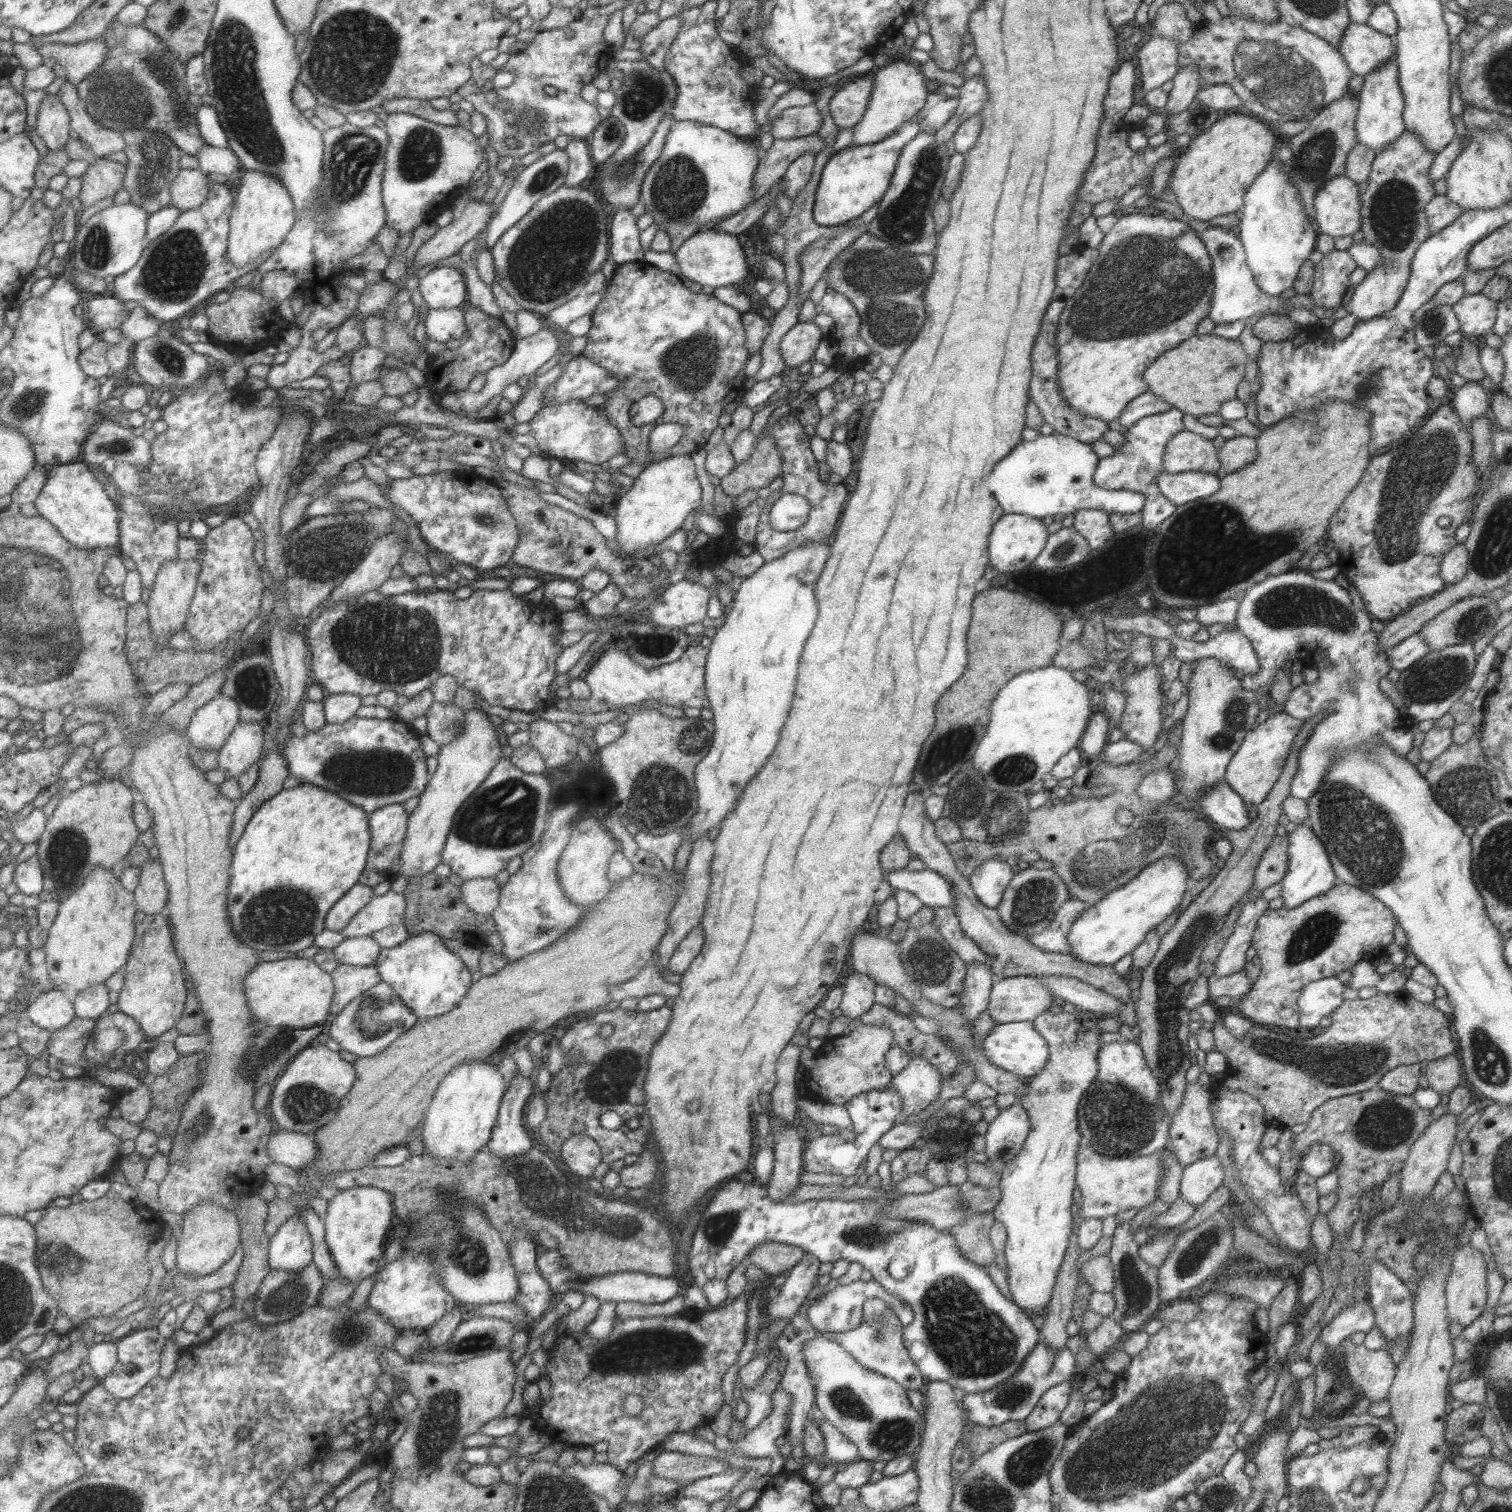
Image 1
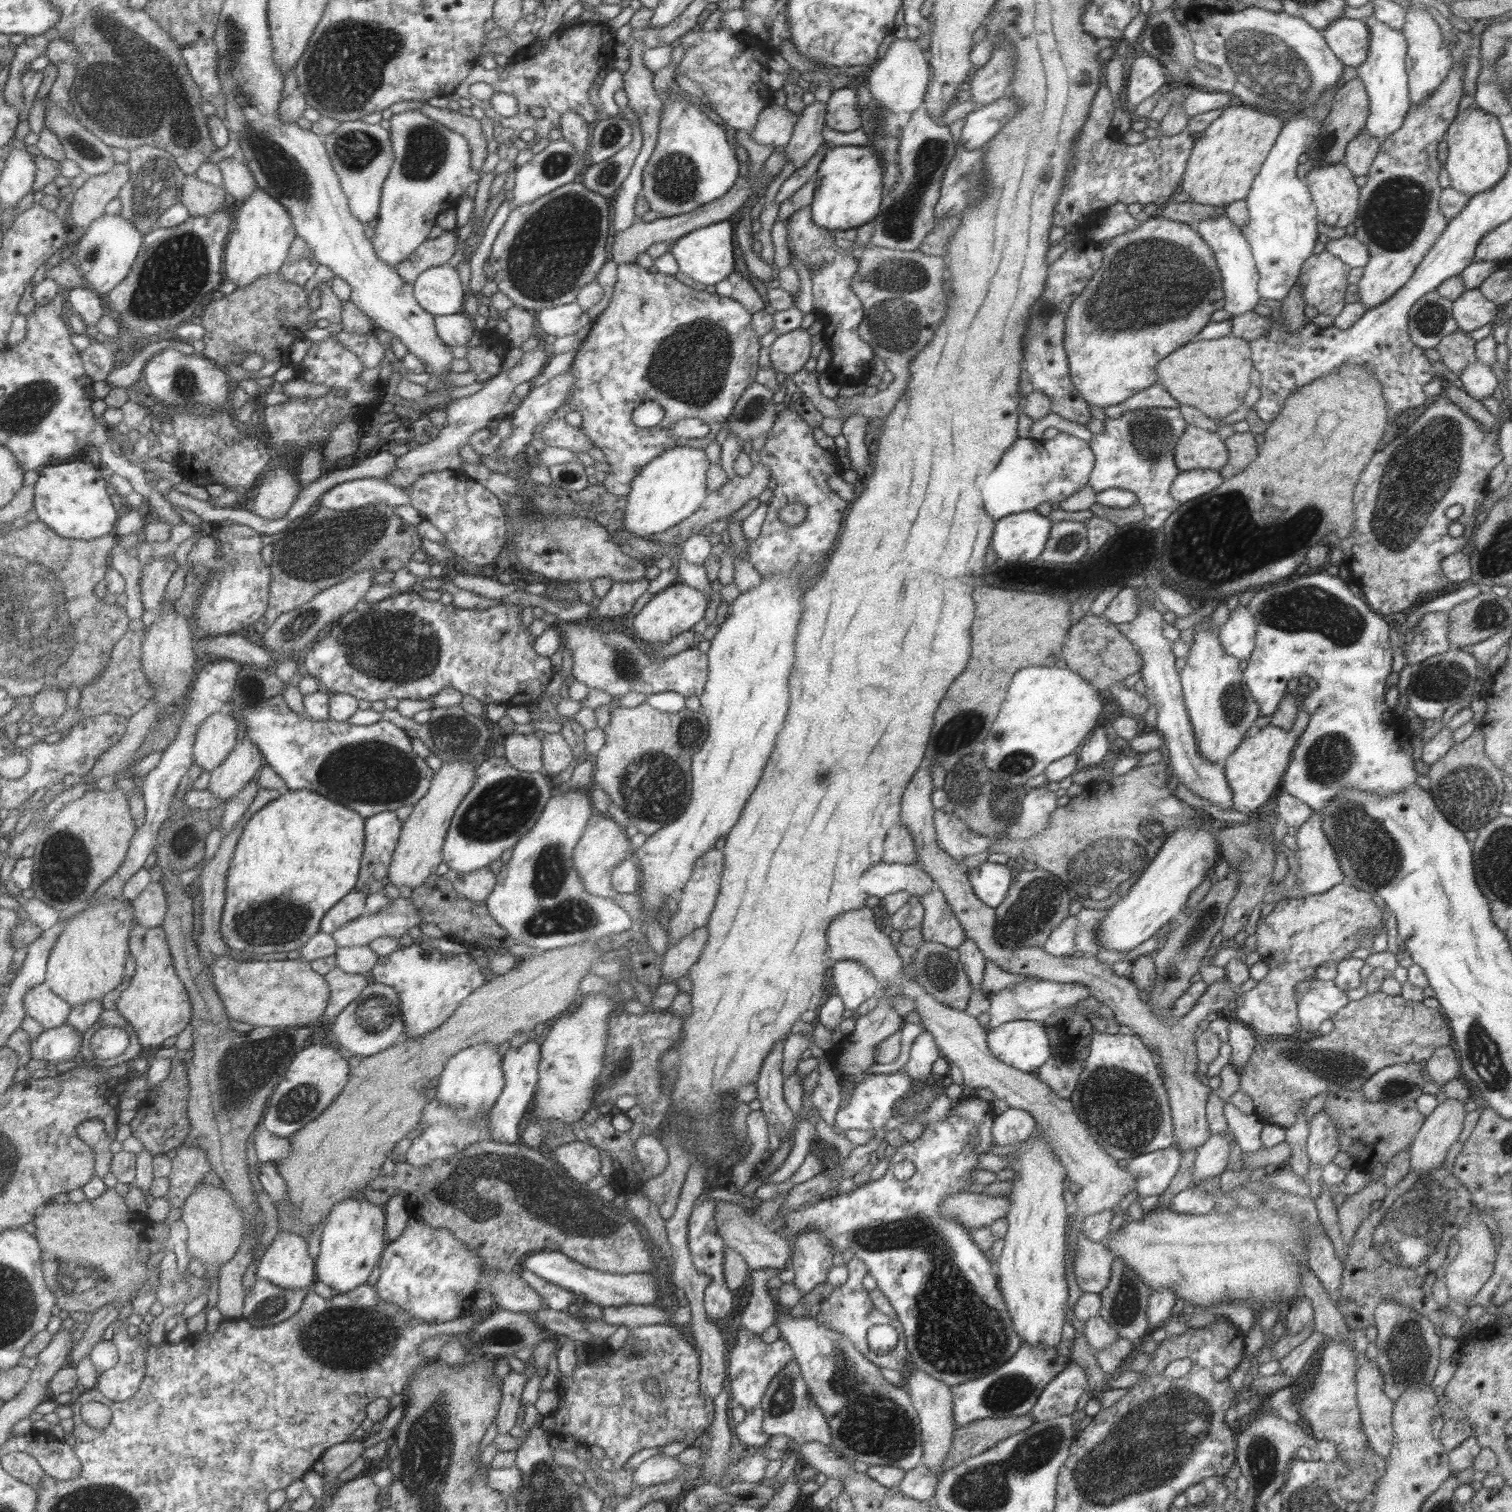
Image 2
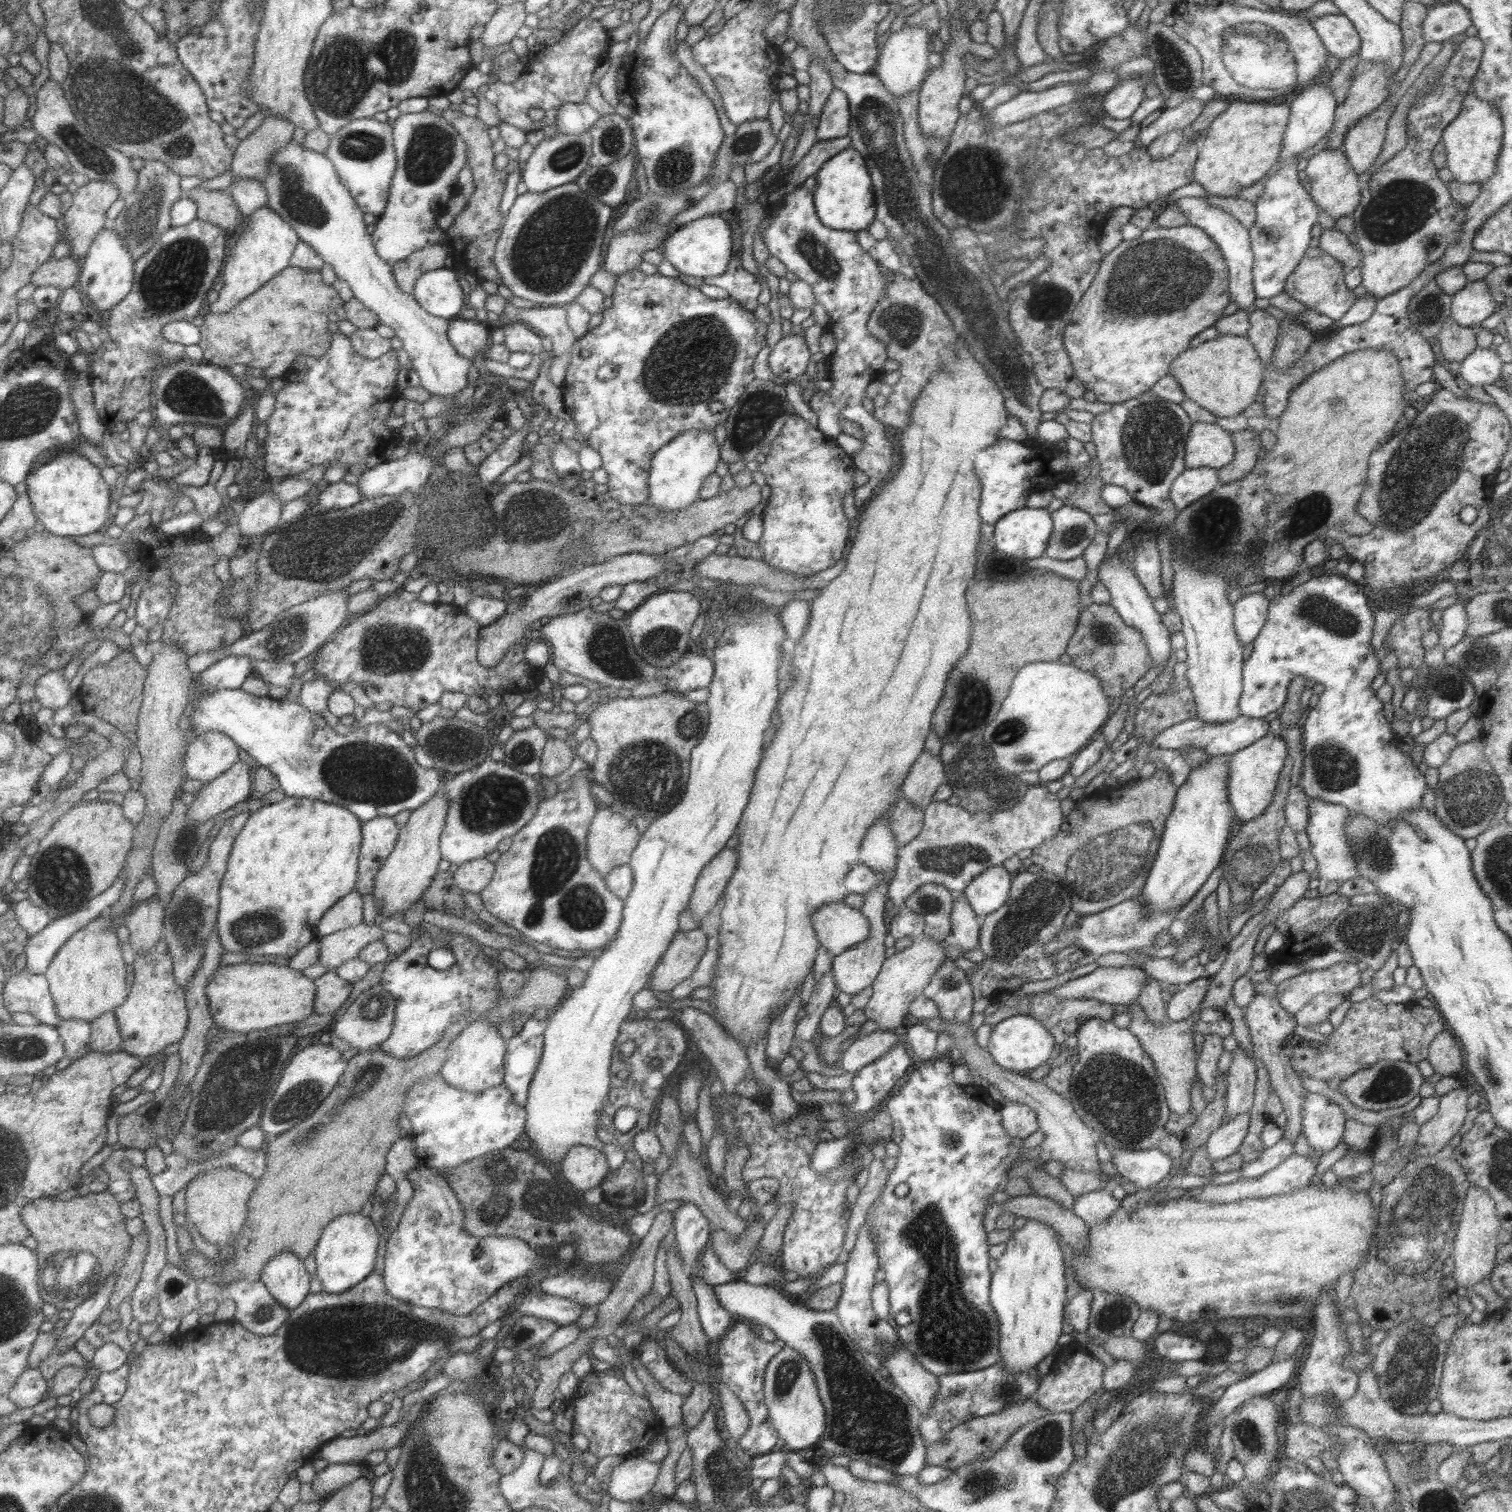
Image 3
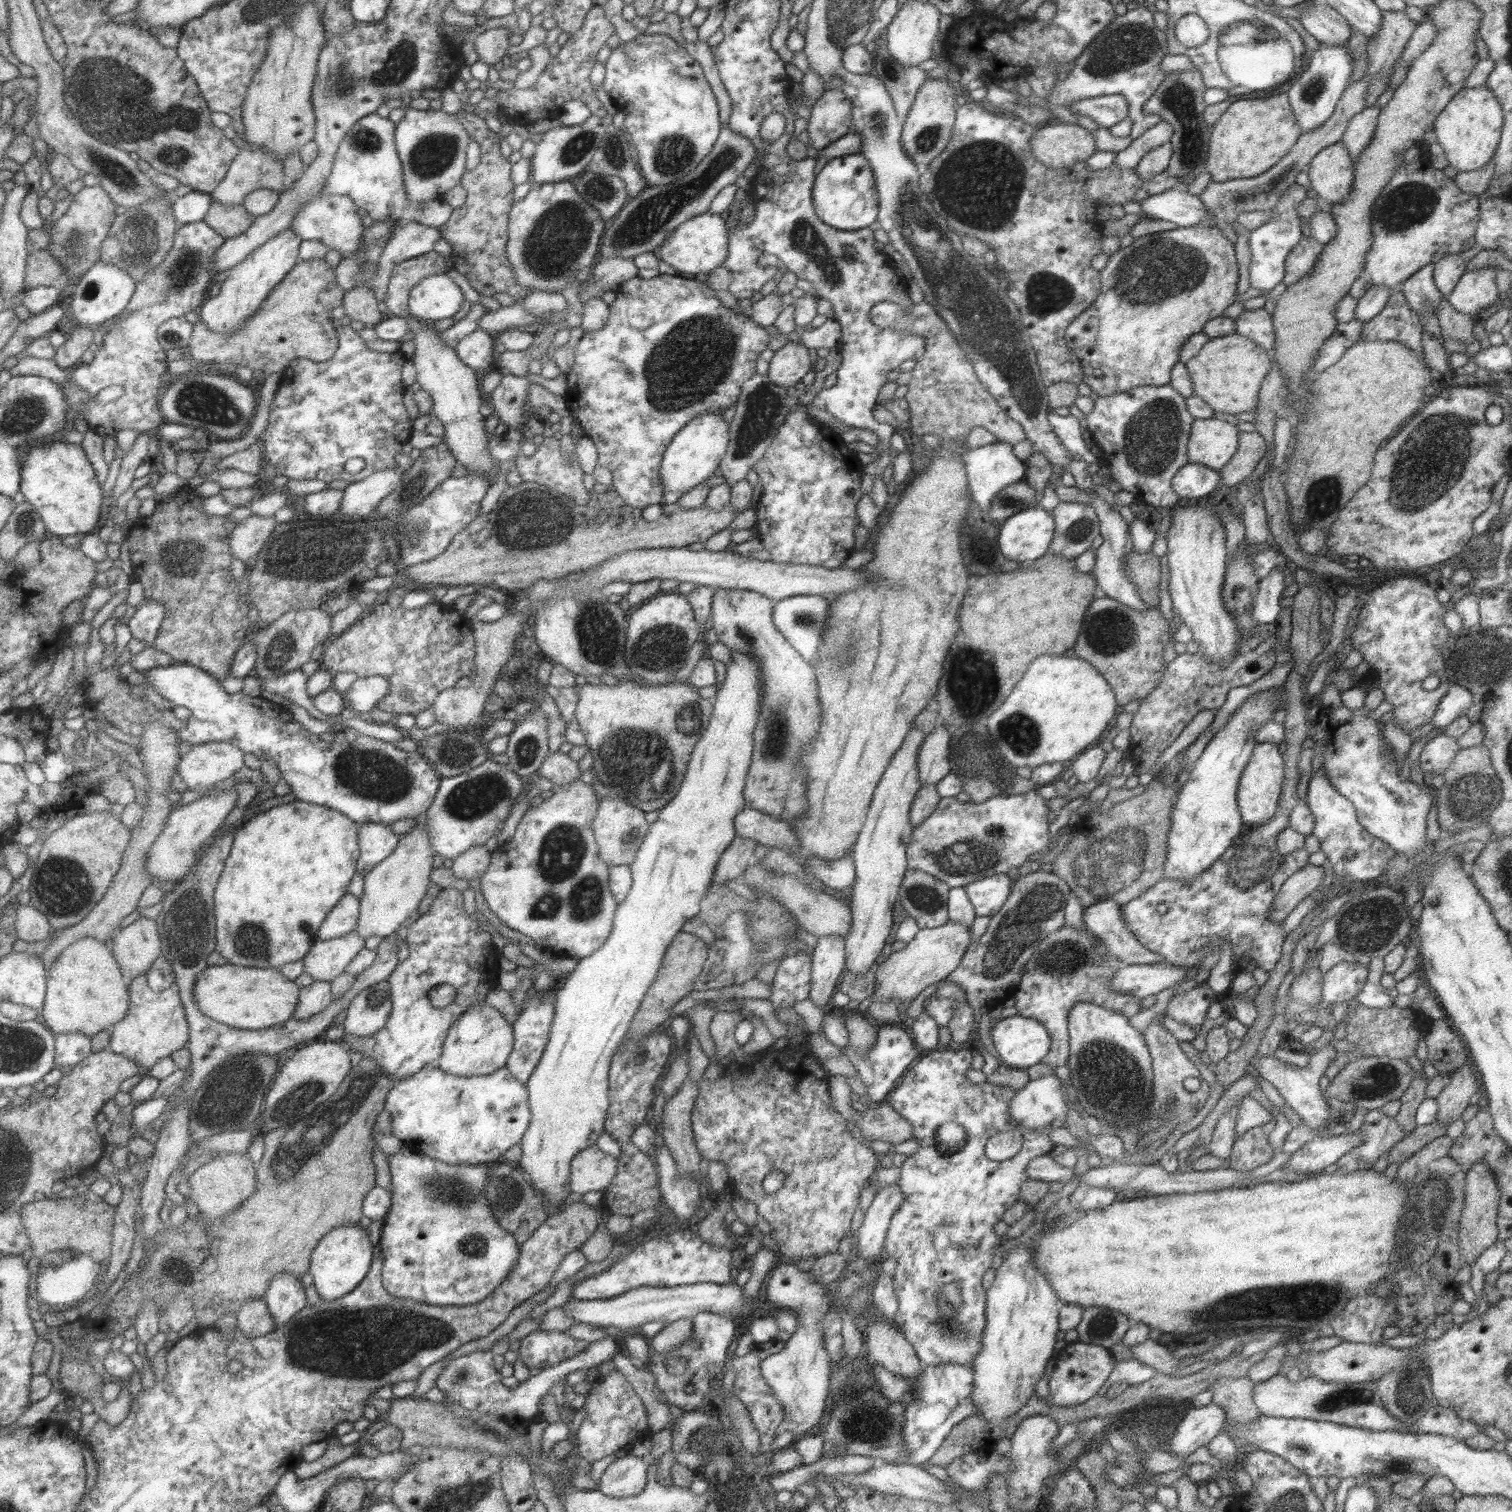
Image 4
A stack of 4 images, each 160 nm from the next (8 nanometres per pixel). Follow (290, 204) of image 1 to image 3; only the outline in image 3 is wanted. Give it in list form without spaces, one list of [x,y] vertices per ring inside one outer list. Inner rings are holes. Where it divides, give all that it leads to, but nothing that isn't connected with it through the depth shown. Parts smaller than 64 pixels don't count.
[[[268,205],[249,218],[250,222],[243,224],[243,233],[228,256],[223,274],[224,286],[219,291],[219,298],[209,305],[211,313],[231,312],[242,300],[254,295],[291,266],[290,260],[294,258],[294,252],[301,241],[295,228]]]

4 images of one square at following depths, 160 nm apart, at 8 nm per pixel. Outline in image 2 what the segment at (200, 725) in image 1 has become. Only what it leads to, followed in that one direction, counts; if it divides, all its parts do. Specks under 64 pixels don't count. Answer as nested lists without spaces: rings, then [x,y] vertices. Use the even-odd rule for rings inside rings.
[[[216,712],[210,716],[196,736],[195,763],[209,773],[221,766],[241,741],[239,727],[233,713]]]

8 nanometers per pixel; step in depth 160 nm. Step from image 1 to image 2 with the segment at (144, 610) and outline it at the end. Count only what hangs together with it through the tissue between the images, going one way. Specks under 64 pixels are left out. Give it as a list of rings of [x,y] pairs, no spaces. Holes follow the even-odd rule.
[[[131,620],[130,630],[115,645],[107,672],[103,672],[103,676],[99,676],[99,680],[95,680],[95,684],[81,688],[78,707],[82,715],[85,715],[86,718],[97,715],[121,715],[130,719],[150,703],[154,698],[154,688],[143,673],[142,661],[142,648],[146,636],[147,630],[145,630],[143,620]]]

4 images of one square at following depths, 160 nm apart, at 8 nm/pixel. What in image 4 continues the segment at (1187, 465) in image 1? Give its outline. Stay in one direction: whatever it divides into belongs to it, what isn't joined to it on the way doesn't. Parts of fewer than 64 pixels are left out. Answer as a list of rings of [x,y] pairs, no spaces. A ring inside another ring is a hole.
[[[1217,418],[1195,419],[1186,445],[1188,462],[1219,471],[1238,446],[1238,429]]]

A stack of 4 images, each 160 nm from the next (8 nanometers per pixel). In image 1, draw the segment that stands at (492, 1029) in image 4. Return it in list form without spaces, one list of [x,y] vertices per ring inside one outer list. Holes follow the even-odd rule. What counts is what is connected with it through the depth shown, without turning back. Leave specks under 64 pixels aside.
[[[470,1060],[458,1064],[442,1080],[422,1123],[424,1152],[440,1159],[470,1163],[491,1142],[503,1090],[505,1084],[495,1061]]]

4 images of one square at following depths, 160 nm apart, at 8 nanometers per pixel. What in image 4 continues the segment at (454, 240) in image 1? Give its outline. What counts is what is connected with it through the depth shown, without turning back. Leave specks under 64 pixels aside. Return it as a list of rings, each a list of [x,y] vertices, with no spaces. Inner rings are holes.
[[[433,251],[398,264],[390,278],[390,287],[384,302],[386,313],[390,316],[409,318],[411,291],[424,278],[434,274],[445,274],[449,269],[445,264],[446,259],[439,252]]]

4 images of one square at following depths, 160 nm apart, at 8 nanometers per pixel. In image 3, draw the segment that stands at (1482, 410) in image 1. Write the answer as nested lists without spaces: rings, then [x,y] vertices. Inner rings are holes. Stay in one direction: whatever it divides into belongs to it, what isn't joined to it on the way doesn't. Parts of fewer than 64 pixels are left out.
[[[1475,347],[1461,362],[1457,373],[1470,386],[1493,385],[1503,363],[1494,348]]]

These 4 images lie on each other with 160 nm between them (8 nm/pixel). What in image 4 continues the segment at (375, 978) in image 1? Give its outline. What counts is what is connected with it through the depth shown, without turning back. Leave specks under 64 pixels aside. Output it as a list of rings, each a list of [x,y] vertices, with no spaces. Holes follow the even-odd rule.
[[[315,981],[311,986],[302,987],[300,994],[299,1006],[294,1016],[297,1020],[307,1020],[319,1015],[326,1011],[335,1000],[332,982]]]

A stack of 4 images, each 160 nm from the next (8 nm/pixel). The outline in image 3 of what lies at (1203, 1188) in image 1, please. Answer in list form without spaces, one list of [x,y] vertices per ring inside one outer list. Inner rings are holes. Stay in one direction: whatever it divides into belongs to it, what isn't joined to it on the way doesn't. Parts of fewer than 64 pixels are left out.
[[[1236,1114],[1209,1135],[1203,1148],[1209,1160],[1222,1159],[1237,1152],[1250,1123],[1250,1114]]]

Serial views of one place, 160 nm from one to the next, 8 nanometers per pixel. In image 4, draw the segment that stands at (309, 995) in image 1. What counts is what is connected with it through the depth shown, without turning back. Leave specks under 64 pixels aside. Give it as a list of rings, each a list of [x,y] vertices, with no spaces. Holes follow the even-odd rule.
[[[231,964],[209,965],[194,988],[201,1011],[217,1022],[245,1030],[271,1028],[295,1016],[302,987],[277,968],[251,968]]]

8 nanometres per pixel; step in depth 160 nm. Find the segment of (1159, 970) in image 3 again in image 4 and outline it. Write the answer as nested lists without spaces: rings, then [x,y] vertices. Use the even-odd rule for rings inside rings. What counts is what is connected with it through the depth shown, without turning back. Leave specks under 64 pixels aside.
[[[1101,900],[1083,907],[1081,924],[1088,933],[1105,945],[1107,952],[1117,957],[1122,965],[1155,964],[1164,962],[1163,957],[1141,946],[1121,920],[1119,904],[1113,900]]]

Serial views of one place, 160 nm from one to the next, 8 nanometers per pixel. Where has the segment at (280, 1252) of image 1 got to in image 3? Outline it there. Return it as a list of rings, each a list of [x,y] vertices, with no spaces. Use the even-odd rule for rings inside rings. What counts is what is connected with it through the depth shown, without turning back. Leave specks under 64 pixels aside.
[[[289,1251],[271,1259],[261,1274],[271,1294],[291,1311],[299,1308],[310,1295],[312,1278],[303,1260]]]

